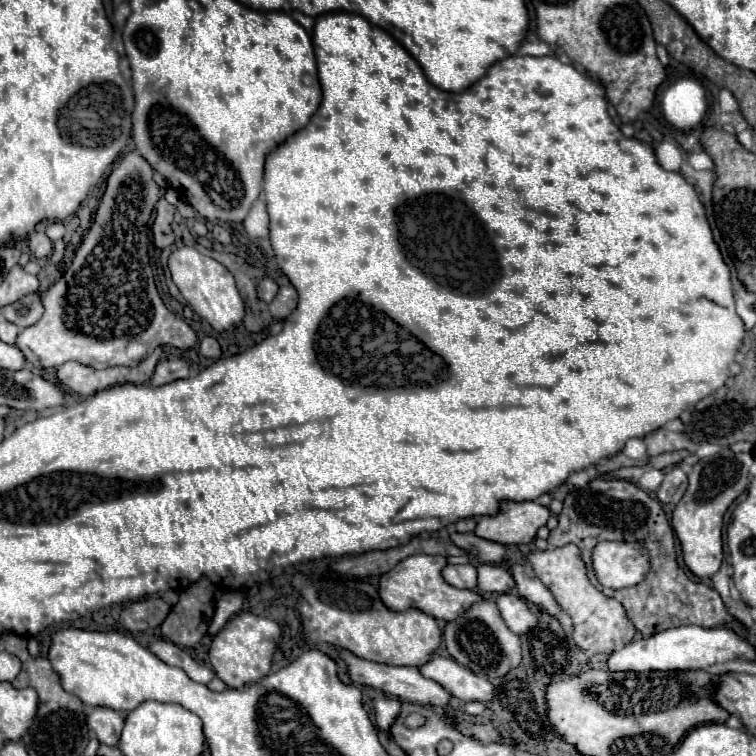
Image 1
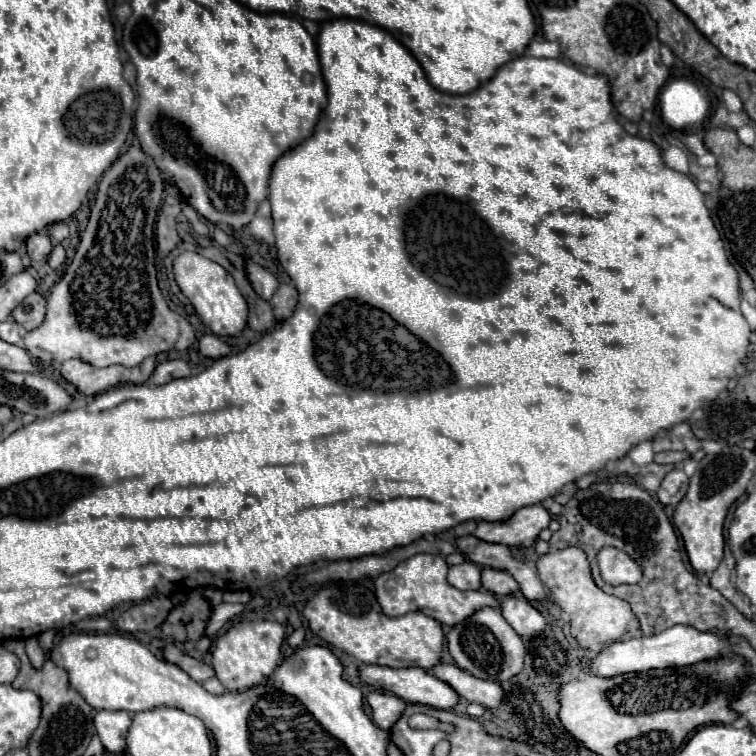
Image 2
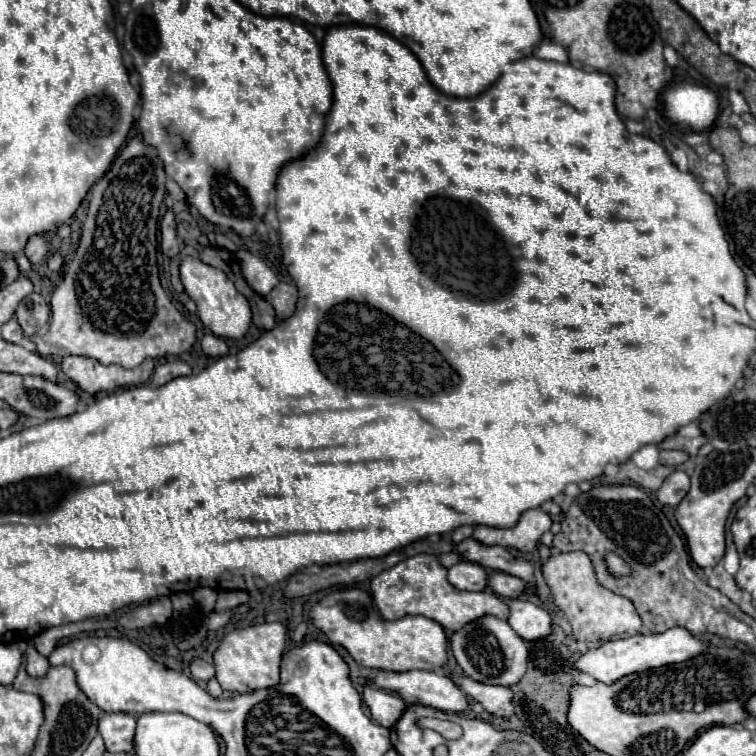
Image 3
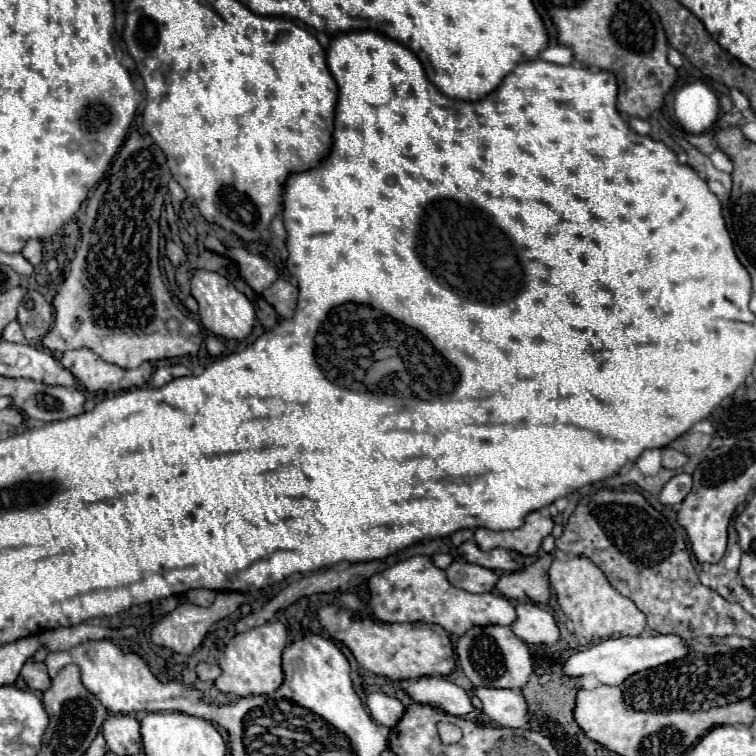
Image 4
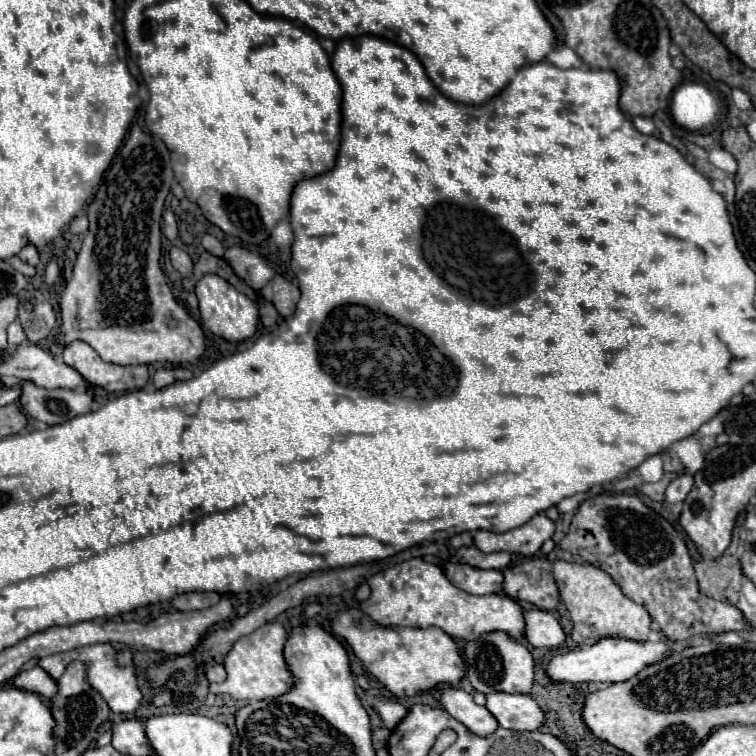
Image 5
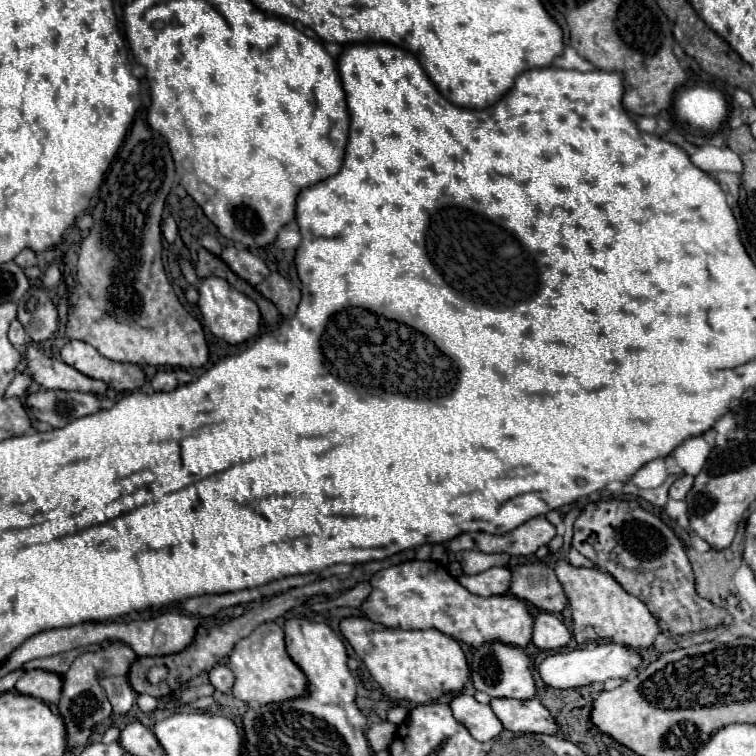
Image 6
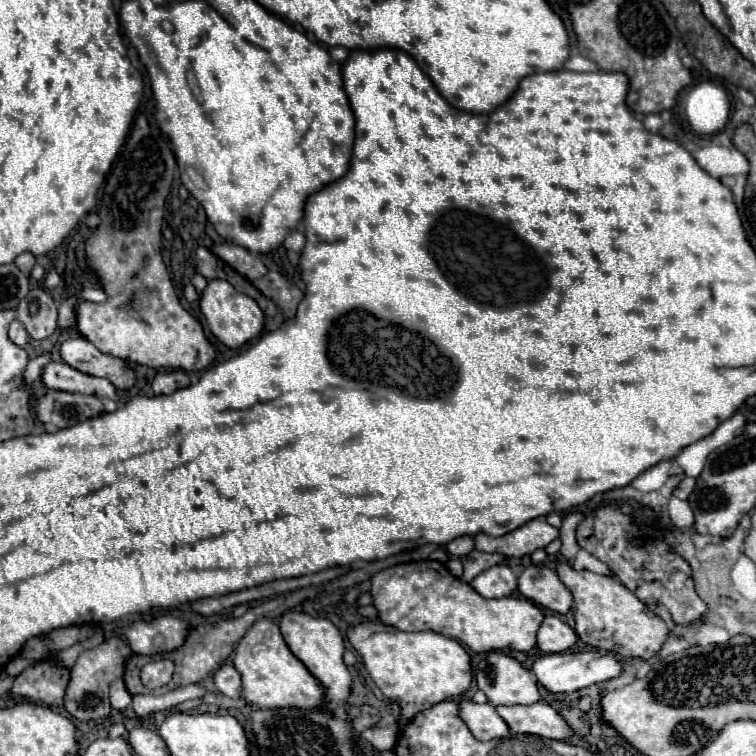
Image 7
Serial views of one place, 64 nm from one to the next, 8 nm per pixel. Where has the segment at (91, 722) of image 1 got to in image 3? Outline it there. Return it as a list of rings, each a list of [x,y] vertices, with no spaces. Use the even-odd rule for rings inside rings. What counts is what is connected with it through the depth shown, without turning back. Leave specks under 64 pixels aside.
[[[104,712],[98,720],[98,732],[104,738],[104,746],[108,752],[126,752],[134,754],[132,738],[134,738],[136,718],[126,712],[108,714]]]

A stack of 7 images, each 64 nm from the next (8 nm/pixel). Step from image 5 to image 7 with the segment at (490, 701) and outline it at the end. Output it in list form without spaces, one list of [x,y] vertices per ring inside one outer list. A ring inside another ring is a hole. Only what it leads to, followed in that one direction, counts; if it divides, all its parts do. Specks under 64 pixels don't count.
[[[542,700],[530,706],[496,706],[496,712],[508,724],[508,728],[518,734],[536,734],[554,740],[566,740],[572,734],[572,728],[566,724],[566,720]]]

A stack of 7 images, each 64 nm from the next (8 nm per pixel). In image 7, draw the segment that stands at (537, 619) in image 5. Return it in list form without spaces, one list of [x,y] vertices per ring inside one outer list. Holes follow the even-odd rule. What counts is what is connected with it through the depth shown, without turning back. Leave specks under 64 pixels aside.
[[[546,614],[536,634],[536,646],[544,652],[568,650],[570,646],[576,644],[576,640],[578,640],[576,632],[556,614]]]

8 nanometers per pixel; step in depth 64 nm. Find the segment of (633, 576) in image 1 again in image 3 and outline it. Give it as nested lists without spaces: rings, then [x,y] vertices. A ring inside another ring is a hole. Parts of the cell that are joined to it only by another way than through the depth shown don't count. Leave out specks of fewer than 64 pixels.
[[[606,554],[604,562],[606,562],[608,572],[614,574],[614,576],[618,576],[618,578],[624,578],[624,576],[630,576],[632,574],[630,564],[628,562],[622,562],[622,558],[618,558],[618,554]]]

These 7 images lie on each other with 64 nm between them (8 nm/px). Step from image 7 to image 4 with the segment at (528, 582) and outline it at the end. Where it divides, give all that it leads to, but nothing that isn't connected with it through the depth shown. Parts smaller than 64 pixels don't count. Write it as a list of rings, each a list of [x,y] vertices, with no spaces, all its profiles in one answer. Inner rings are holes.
[[[542,554],[534,564],[526,566],[520,572],[504,572],[498,576],[496,590],[510,600],[546,604],[550,598],[550,582],[548,582],[550,564],[552,554]]]

